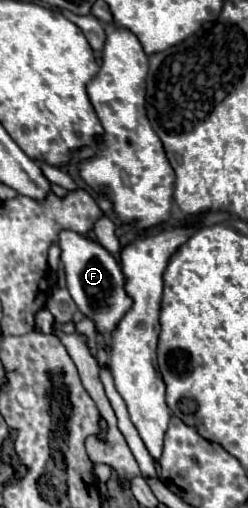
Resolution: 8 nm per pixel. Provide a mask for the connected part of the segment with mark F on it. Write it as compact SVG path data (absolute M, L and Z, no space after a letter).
M69 229L59 231L59 247L69 295L73 297L83 317L93 321L95 331L109 339L113 329L117 329L117 321L121 321L121 317L125 317L133 305L133 299L125 293L125 275L121 263L99 241Z

